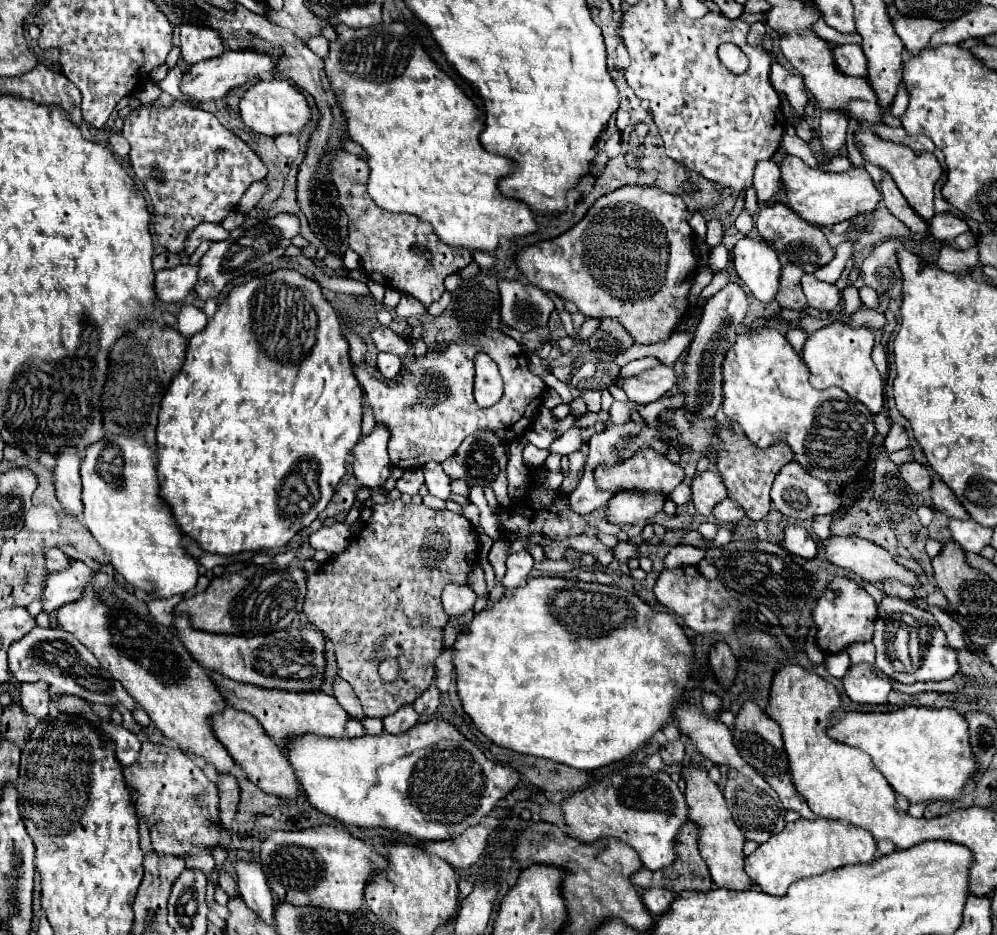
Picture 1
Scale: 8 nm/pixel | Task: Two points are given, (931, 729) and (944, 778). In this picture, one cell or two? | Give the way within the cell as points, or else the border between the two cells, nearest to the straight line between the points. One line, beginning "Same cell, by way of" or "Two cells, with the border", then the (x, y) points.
Same cell, by way of (945, 753)

